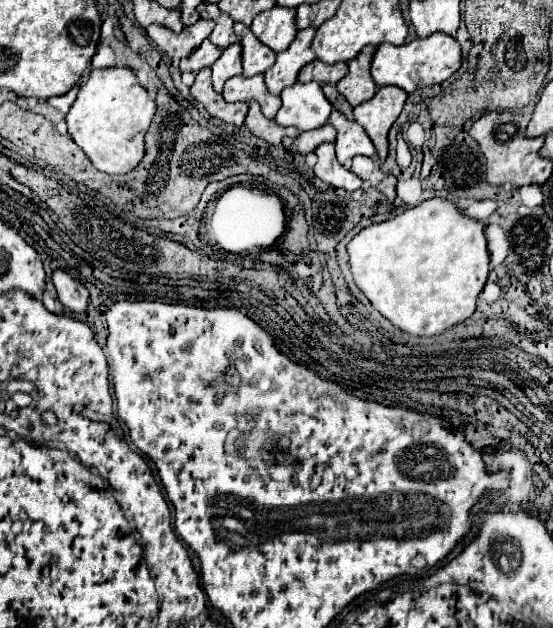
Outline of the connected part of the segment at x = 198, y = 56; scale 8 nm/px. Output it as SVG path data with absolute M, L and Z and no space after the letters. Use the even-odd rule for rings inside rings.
M208 39L192 53L192 55L188 55L188 57L184 57L182 61L180 61L180 71L184 73L184 71L190 71L190 73L198 73L200 69L204 69L204 67L212 67L214 65L214 61L220 57L220 49L218 47L214 47Z

